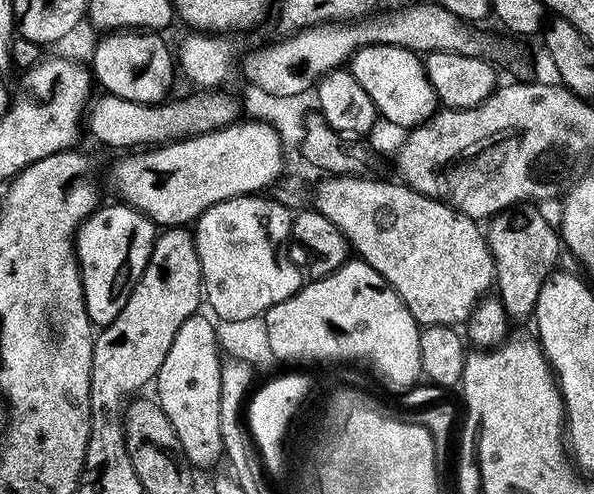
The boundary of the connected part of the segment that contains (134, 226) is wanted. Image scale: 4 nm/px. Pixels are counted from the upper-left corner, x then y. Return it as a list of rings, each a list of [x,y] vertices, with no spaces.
[[[102,204],[94,209],[77,226],[75,238],[86,311],[93,325],[97,327],[110,325],[115,315],[123,311],[139,275],[143,275],[149,256],[153,254],[153,220],[129,205],[116,204]]]

